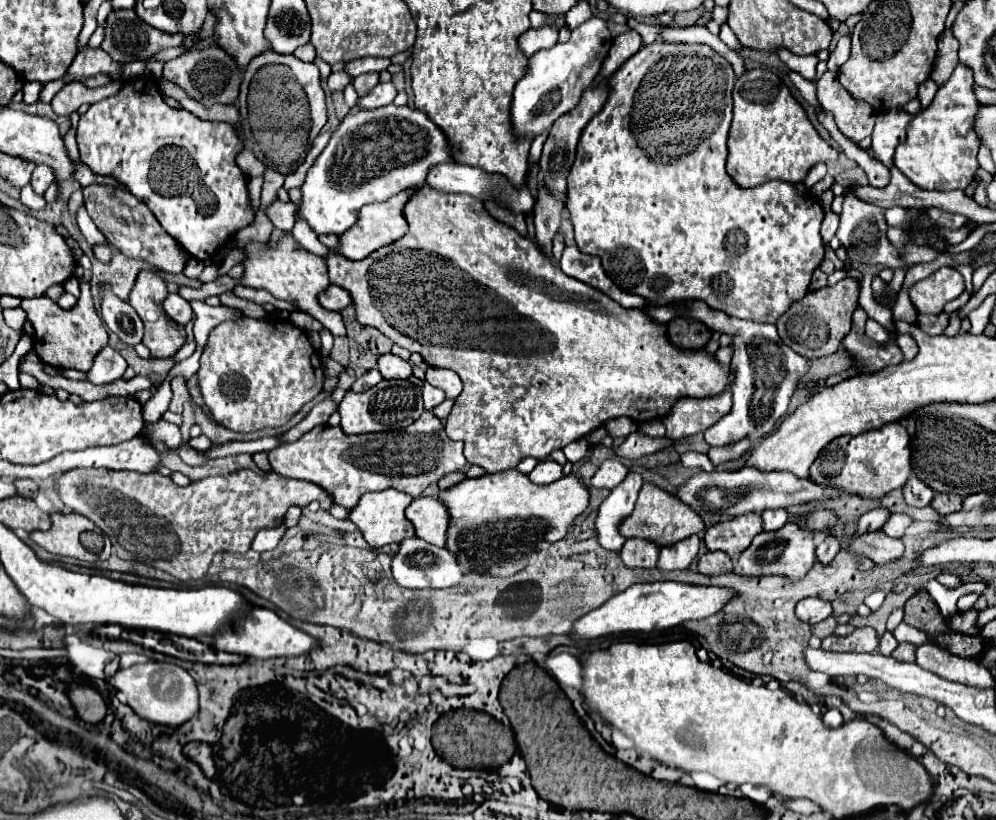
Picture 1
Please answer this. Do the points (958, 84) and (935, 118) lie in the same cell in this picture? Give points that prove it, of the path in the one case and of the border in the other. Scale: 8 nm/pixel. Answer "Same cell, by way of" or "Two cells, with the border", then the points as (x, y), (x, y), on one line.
Same cell, by way of (945, 94)

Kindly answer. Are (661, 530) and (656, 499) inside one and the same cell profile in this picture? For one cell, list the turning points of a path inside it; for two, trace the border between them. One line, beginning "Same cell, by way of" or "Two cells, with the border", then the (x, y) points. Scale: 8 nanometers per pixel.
Same cell, by way of (655, 515)

